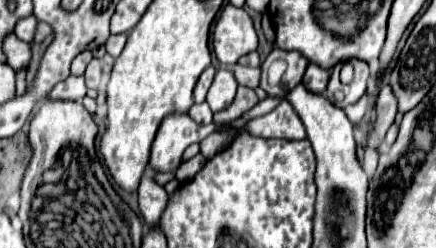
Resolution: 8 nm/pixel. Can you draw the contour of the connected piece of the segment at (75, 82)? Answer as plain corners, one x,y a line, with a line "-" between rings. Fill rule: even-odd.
68,76
60,84
52,88
50,98
60,98
60,100
82,100
86,96
86,82
84,76

